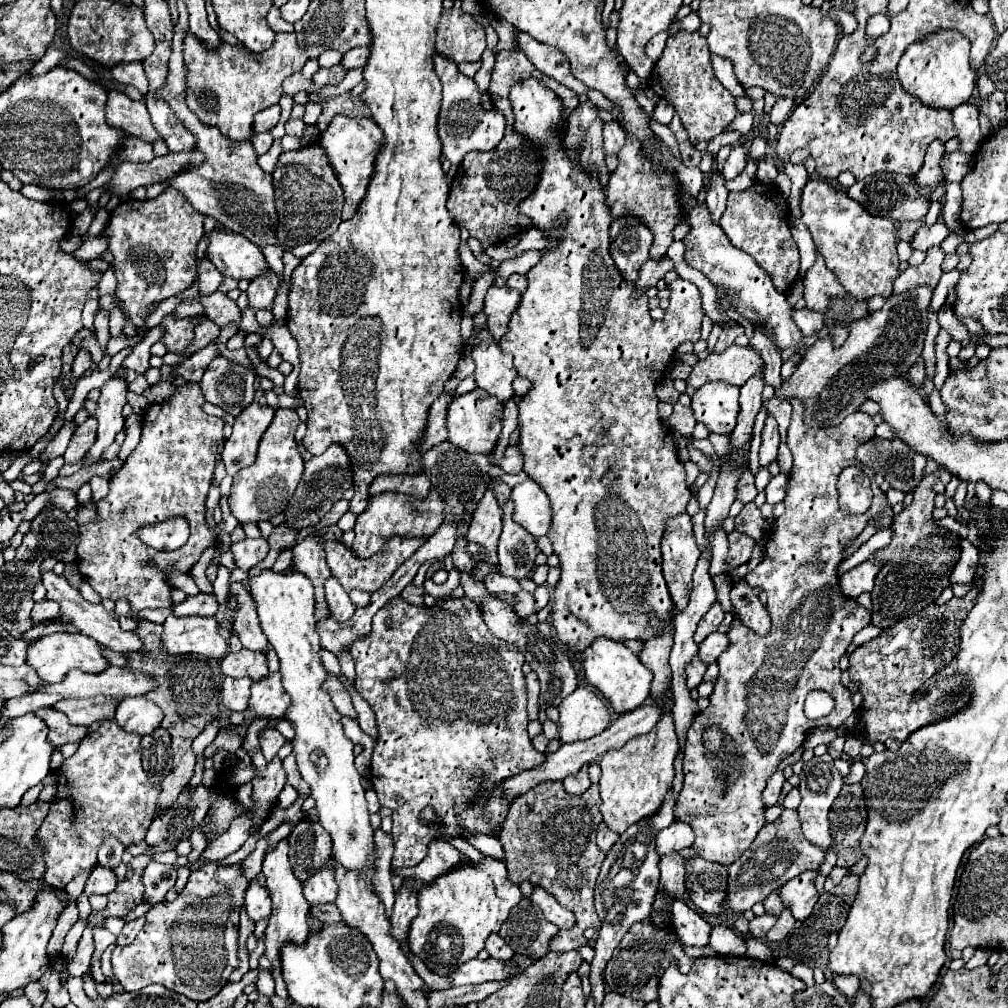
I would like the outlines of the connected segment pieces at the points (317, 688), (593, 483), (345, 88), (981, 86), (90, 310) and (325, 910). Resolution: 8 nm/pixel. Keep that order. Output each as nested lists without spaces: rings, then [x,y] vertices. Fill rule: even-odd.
[[[263,571],[261,575],[251,577],[251,591],[257,603],[263,633],[279,657],[283,687],[291,695],[291,705],[287,707],[283,719],[287,719],[295,729],[295,737],[291,743],[297,759],[297,769],[305,783],[309,783],[311,797],[317,801],[319,821],[333,839],[335,859],[347,869],[359,871],[361,877],[371,883],[371,877],[375,873],[373,829],[369,823],[361,775],[353,765],[353,743],[349,737],[345,737],[341,715],[333,707],[329,693],[321,687],[329,675],[321,663],[319,653],[321,643],[313,619],[315,601],[311,581],[299,571],[287,575]]]
[[[527,79],[523,83],[517,83],[511,89],[511,97],[509,99],[511,99],[511,107],[515,111],[515,129],[521,131],[521,135],[527,135],[527,139],[531,139],[533,143],[537,143],[541,147],[541,157],[543,157],[543,175],[541,175],[539,187],[519,205],[519,211],[523,215],[531,217],[533,223],[537,223],[537,227],[543,233],[561,239],[561,243],[555,249],[545,249],[547,251],[547,259],[543,259],[543,263],[539,263],[539,267],[533,267],[527,273],[529,287],[523,293],[519,311],[511,317],[507,335],[499,341],[503,353],[511,353],[515,357],[515,369],[517,369],[519,377],[531,379],[531,383],[533,383],[533,389],[525,397],[519,399],[519,429],[521,429],[519,447],[521,447],[523,457],[525,457],[523,471],[535,483],[539,483],[539,487],[547,493],[547,497],[551,501],[551,511],[553,511],[551,529],[549,529],[547,537],[551,539],[553,553],[561,561],[559,563],[561,579],[557,583],[557,587],[553,591],[553,599],[551,599],[551,619],[553,619],[551,625],[553,625],[553,629],[557,633],[557,639],[563,645],[567,645],[571,651],[577,651],[577,653],[585,651],[597,637],[607,637],[607,639],[613,639],[613,641],[619,641],[619,643],[625,643],[625,641],[645,643],[651,637],[659,635],[659,631],[655,631],[655,627],[651,627],[651,617],[649,615],[655,615],[661,621],[665,621],[665,619],[669,621],[671,619],[671,611],[673,611],[671,595],[669,595],[667,583],[663,579],[663,573],[661,573],[661,549],[659,549],[659,545],[661,545],[661,537],[663,537],[663,527],[665,527],[665,521],[669,517],[675,517],[675,515],[683,513],[687,503],[689,503],[689,499],[691,499],[691,491],[685,485],[685,469],[677,459],[677,447],[673,436],[669,433],[669,429],[663,425],[663,421],[661,421],[661,417],[657,413],[659,399],[655,395],[655,385],[663,379],[665,369],[671,363],[673,351],[685,341],[691,341],[691,343],[699,341],[701,319],[705,315],[703,307],[701,307],[701,293],[693,283],[677,277],[669,285],[669,291],[671,291],[669,307],[665,309],[665,315],[659,321],[651,319],[648,296],[645,291],[636,300],[629,297],[635,287],[633,285],[625,285],[627,281],[623,281],[623,277],[619,275],[619,271],[617,271],[617,267],[615,267],[615,263],[613,263],[613,259],[609,255],[609,225],[611,225],[613,219],[611,219],[611,213],[607,211],[607,205],[605,205],[605,189],[599,187],[599,179],[595,179],[595,175],[587,175],[587,173],[583,173],[579,169],[573,169],[573,163],[567,159],[567,155],[563,151],[563,141],[561,141],[559,131],[557,131],[557,123],[561,119],[561,103],[559,103],[559,99],[555,99],[555,93],[547,91],[547,87],[543,87],[543,83],[539,83],[535,79]],[[559,215],[565,215],[567,221],[569,221],[567,227],[563,227],[563,231],[555,231],[553,229],[553,221]],[[607,471],[615,473],[615,483],[611,487],[601,483],[603,475]]]
[[[357,68],[353,70],[349,70],[346,77],[344,77],[343,81],[338,84],[338,86],[330,86],[328,88],[328,92],[326,96],[333,97],[335,95],[342,95],[350,91],[356,85],[358,85],[363,80],[363,69]]]
[[[982,74],[979,79],[977,79],[977,89],[979,89],[981,99],[985,99],[985,97],[989,97],[989,95],[995,91],[995,85],[991,83],[991,79],[987,79],[987,75]]]
[[[95,288],[89,292],[85,306],[82,311],[82,323],[85,328],[93,328],[96,312],[99,307],[98,289]]]
[[[337,905],[315,907],[315,909],[311,909],[311,913],[313,913],[313,917],[317,917],[319,921],[323,921],[325,925],[331,925],[331,923],[343,923],[343,921],[341,921],[341,915],[339,915]]]

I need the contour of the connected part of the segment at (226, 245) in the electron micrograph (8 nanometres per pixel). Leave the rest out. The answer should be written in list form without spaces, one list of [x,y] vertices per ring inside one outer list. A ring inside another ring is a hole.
[[[211,231],[207,251],[219,273],[235,281],[253,281],[269,269],[261,249],[247,243],[241,235],[231,235],[231,231]]]

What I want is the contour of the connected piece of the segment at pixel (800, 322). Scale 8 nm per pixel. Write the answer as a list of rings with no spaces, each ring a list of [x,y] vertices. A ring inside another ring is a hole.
[[[793,309],[791,317],[803,335],[817,335],[823,329],[823,321],[825,321],[823,313],[817,313],[811,309],[801,309],[801,311]]]

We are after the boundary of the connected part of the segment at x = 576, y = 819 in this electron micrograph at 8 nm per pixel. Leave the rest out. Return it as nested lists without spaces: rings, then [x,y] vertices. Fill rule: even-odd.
[[[545,781],[533,787],[531,791],[527,791],[525,795],[521,795],[519,799],[515,799],[507,815],[507,823],[503,823],[499,841],[507,855],[509,879],[515,881],[517,885],[523,883],[525,879],[531,881],[531,885],[539,885],[549,895],[553,895],[563,907],[575,913],[575,919],[577,919],[575,927],[571,931],[559,931],[559,935],[551,941],[551,951],[571,951],[571,949],[579,949],[587,945],[583,931],[587,927],[597,929],[601,925],[597,911],[593,907],[593,887],[595,887],[595,879],[599,875],[601,863],[605,859],[605,853],[599,851],[599,847],[595,847],[595,835],[601,821],[603,821],[603,815],[599,811],[599,785],[591,785],[589,791],[585,791],[583,795],[569,795],[563,789],[561,781]]]

